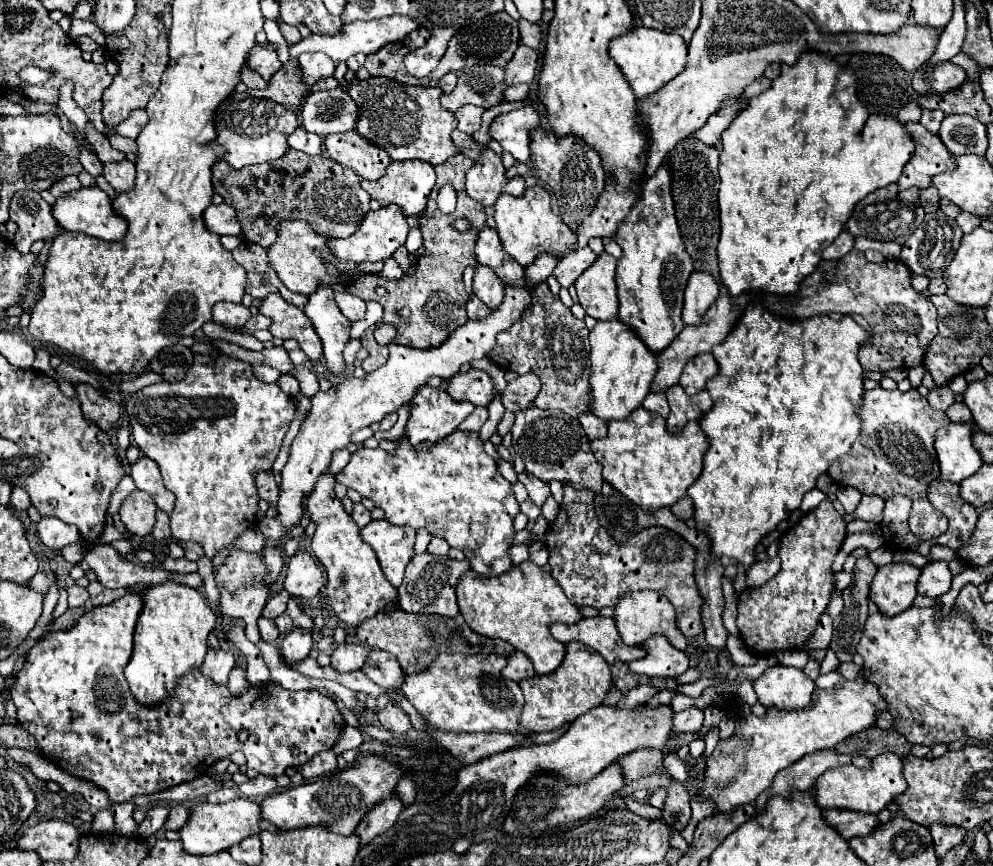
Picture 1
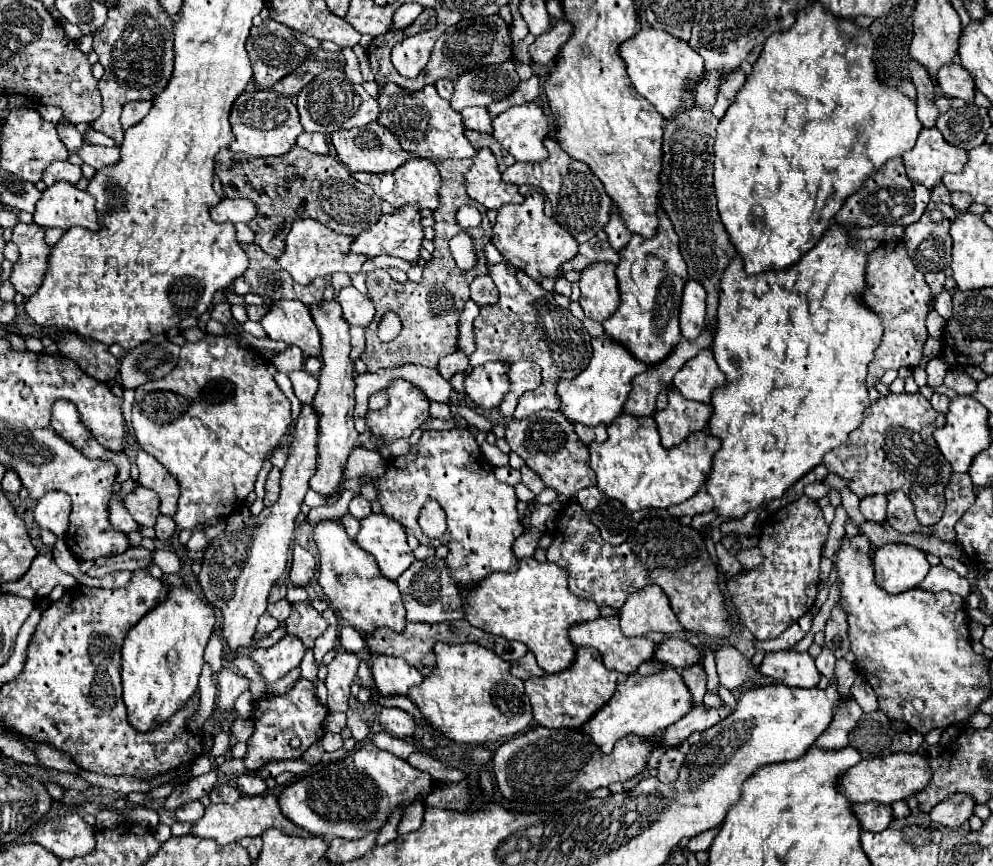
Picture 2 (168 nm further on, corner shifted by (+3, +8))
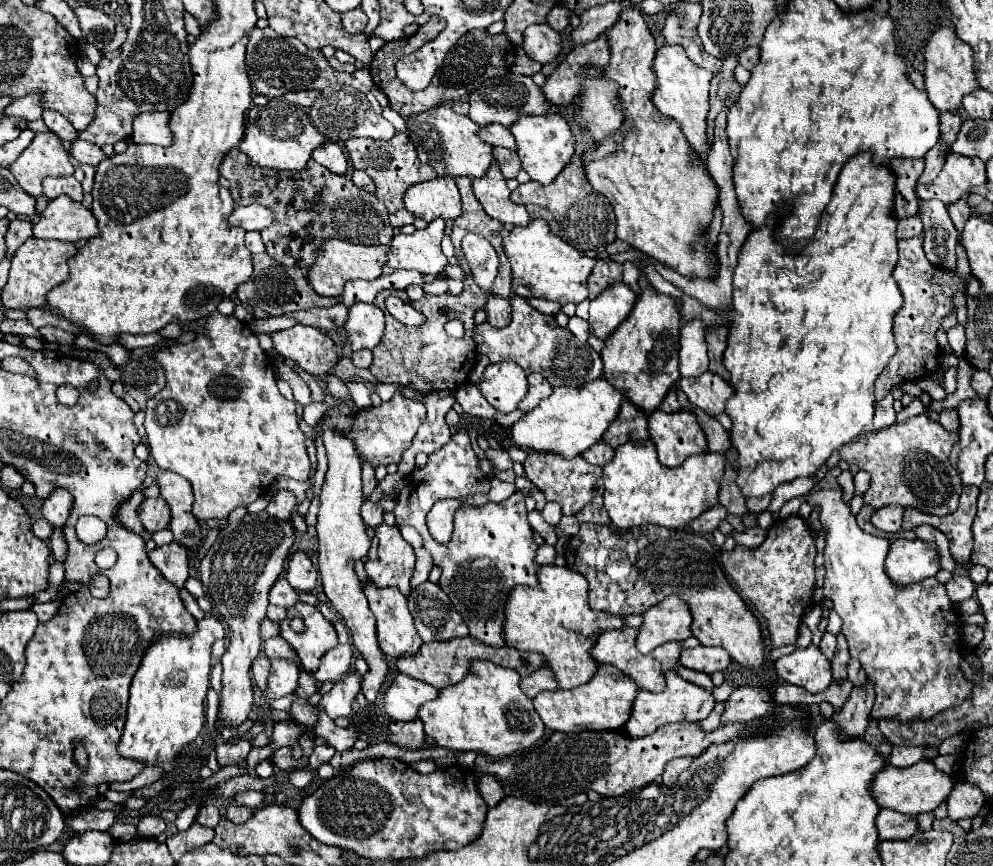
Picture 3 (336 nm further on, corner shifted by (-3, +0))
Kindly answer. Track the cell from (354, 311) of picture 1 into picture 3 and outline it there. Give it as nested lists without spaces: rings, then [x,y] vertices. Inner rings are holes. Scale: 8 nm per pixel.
[[[357,302],[349,308],[345,328],[351,336],[351,350],[375,348],[383,336],[385,316],[375,304]]]

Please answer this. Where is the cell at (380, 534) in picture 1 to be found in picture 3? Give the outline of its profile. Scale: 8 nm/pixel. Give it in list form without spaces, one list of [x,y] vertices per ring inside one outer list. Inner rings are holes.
[[[379,524],[375,528],[379,538],[377,562],[365,562],[367,576],[381,588],[393,586],[403,594],[411,590],[411,574],[415,566],[415,554],[407,540],[403,540],[397,526]]]

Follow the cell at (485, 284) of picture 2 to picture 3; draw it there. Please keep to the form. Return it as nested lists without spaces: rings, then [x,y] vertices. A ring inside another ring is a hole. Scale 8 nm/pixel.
[[[489,294],[487,304],[485,304],[485,312],[487,312],[487,322],[495,328],[505,328],[511,322],[511,306],[501,296]]]

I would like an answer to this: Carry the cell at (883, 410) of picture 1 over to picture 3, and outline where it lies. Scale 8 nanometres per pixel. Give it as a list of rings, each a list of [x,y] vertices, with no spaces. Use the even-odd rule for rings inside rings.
[[[919,414],[863,434],[843,446],[839,456],[847,464],[853,462],[871,474],[871,486],[863,496],[865,506],[877,510],[887,504],[899,504],[903,508],[913,506],[931,516],[947,516],[955,512],[963,488],[961,476],[949,464],[949,452],[957,440],[957,432],[947,432],[929,414]]]

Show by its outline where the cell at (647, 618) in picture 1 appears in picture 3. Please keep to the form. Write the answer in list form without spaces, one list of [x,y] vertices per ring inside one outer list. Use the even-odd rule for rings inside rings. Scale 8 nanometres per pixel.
[[[667,596],[659,604],[643,612],[643,624],[637,634],[637,650],[649,654],[653,648],[677,640],[683,642],[691,636],[691,612],[679,596]]]

